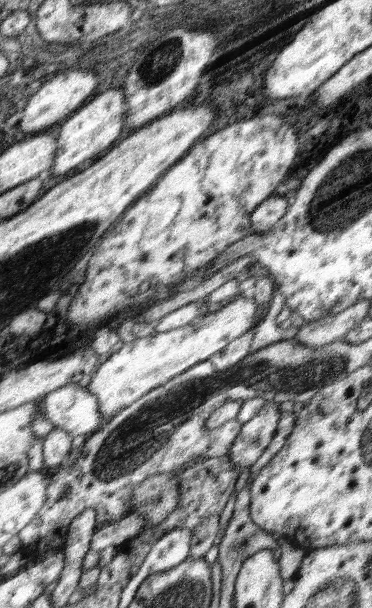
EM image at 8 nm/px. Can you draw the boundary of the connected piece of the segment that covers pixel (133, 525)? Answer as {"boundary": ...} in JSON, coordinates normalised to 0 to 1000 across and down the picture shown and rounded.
{"boundary":[[[358,842],[312,860],[290,863],[274,860],[272,865],[253,870],[253,880],[242,888],[242,901],[266,908],[290,898],[325,900],[333,891],[379,875],[387,860],[387,850]]]}

